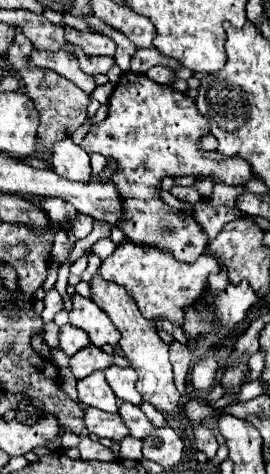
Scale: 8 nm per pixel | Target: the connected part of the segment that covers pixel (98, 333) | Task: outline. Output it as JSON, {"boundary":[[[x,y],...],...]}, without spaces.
{"boundary":[[[74,294],[70,324],[84,330],[94,346],[118,346],[120,332],[114,328],[112,320],[102,312],[102,308],[98,308],[90,298]]]}

